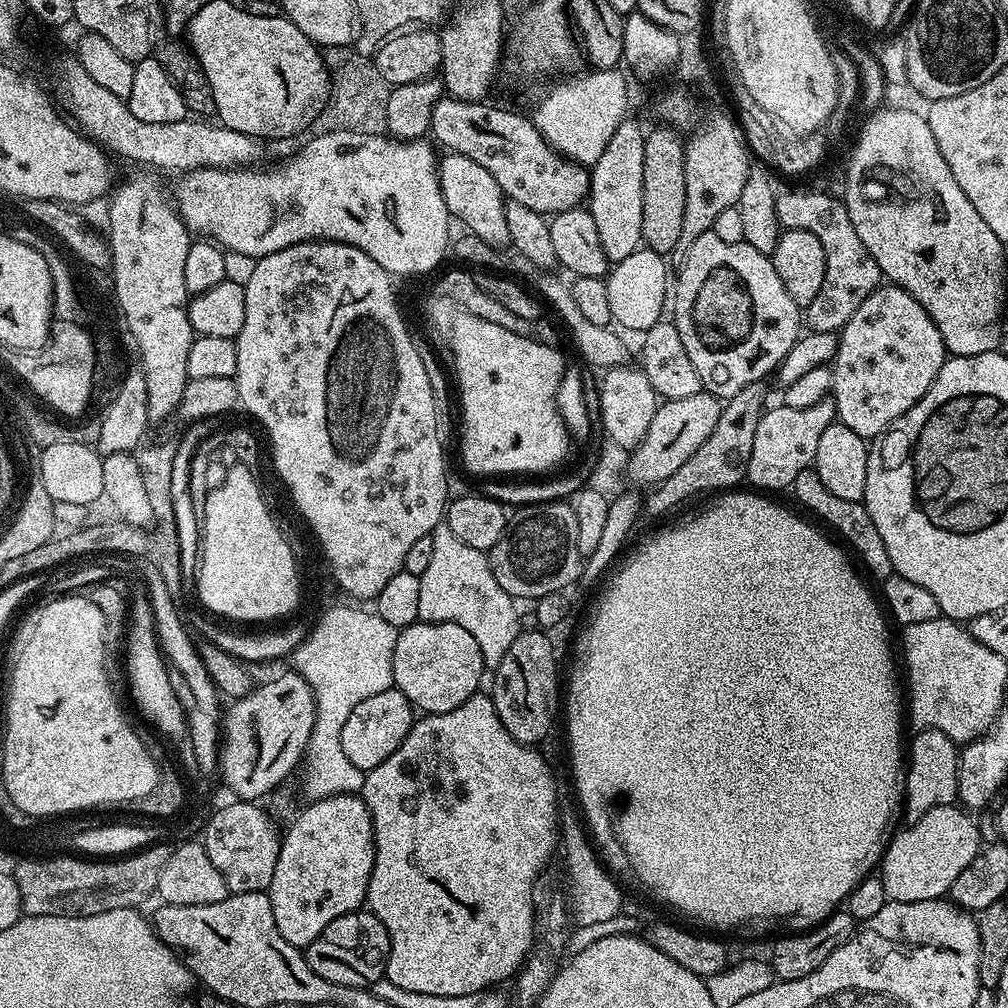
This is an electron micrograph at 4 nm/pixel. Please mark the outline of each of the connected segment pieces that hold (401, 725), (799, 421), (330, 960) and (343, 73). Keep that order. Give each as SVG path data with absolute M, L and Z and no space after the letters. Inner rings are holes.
M395 686L382 690L382 694L373 694L371 698L358 702L350 718L346 718L342 725L342 754L346 754L346 758L358 766L358 770L368 773L382 766L382 762L386 762L386 758L390 758L390 754L402 746L402 738L406 738L413 723L414 709L406 694L399 692Z
M829 398L814 402L814 406L795 408L781 403L777 408L769 407L758 422L758 431L754 434L754 446L750 450L750 466L747 483L753 489L768 494L791 489L794 478L802 470L813 467L818 454L818 438L822 438L826 426L837 419L836 402Z
M371 910L347 912L334 918L306 949L306 959L314 974L322 974L322 978L332 984L355 988L368 988L377 980L385 979L389 954L390 938L386 926Z
M355 52L348 58L348 62L342 62L342 68L331 76L331 80L332 94L314 125L315 131L359 132L361 136L379 133L384 128L390 86L382 78L382 74L378 74L375 63L369 57Z

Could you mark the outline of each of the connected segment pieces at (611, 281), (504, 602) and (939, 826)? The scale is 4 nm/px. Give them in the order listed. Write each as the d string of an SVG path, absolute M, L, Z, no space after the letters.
M641 248L629 258L617 261L609 271L605 284L609 295L613 321L622 327L642 334L659 321L668 300L666 284L670 282L670 272L666 270L665 257L649 248Z
M447 522L441 524L432 531L434 542L434 559L430 566L426 566L426 574L420 577L420 589L418 590L418 614L420 620L437 624L438 622L454 622L467 630L478 642L478 650L482 650L484 667L494 670L498 662L510 650L514 638L522 631L521 613L516 613L517 601L502 586L490 570L490 562L487 555L474 546L466 546L450 530Z
M956 804L938 806L887 841L878 875L882 886L886 886L889 900L926 902L947 897L950 886L954 886L954 878L958 878L982 851L980 825L963 811L967 812Z

